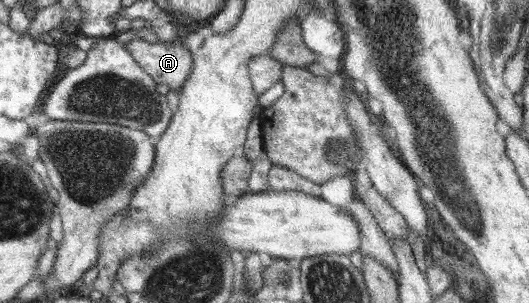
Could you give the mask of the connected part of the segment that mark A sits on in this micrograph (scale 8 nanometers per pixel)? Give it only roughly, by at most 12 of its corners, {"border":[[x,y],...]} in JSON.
{"border":[[182,38],[126,43],[158,83],[181,89],[193,58]]}

